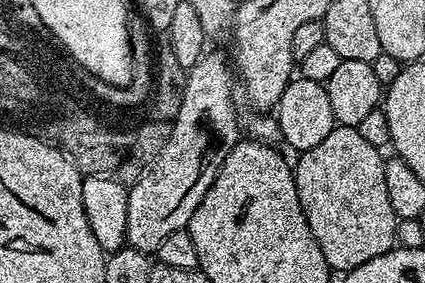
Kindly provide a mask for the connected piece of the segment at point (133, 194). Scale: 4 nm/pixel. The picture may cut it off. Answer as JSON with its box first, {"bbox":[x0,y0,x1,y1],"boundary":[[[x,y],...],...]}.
{"bbox":[126,53,240,252],"boundary":[[[204,53],[203,59],[187,75],[185,92],[181,100],[181,112],[170,123],[170,134],[161,148],[159,158],[151,169],[137,180],[127,191],[129,216],[127,217],[126,245],[133,250],[144,252],[158,251],[161,240],[167,239],[173,232],[186,230],[197,204],[209,192],[213,180],[219,175],[225,156],[240,141],[239,122],[235,119],[235,106],[231,103],[231,74],[219,54]]]}

